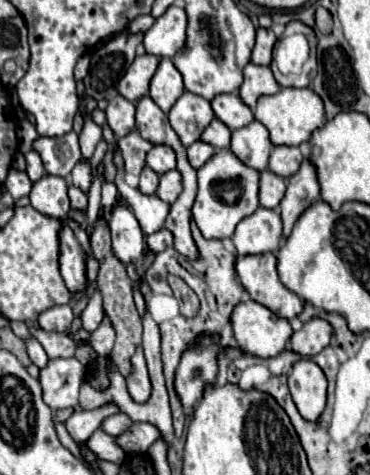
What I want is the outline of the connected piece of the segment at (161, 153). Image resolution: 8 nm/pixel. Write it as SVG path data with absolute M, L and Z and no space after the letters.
M154 145L152 151L148 153L148 167L158 173L158 175L164 175L166 171L172 171L176 169L176 155L170 147L166 145Z

